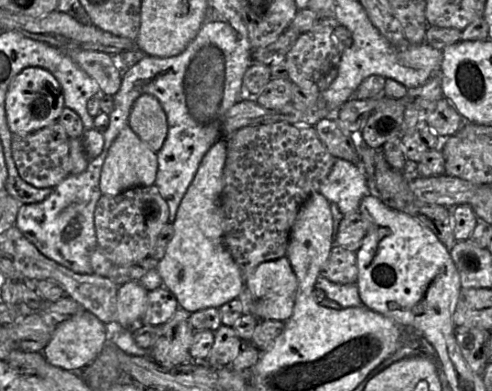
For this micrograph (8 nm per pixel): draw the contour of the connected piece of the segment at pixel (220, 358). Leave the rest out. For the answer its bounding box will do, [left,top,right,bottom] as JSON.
[206,325,241,368]

